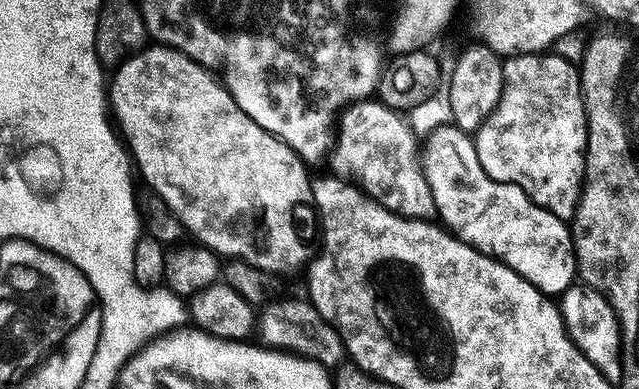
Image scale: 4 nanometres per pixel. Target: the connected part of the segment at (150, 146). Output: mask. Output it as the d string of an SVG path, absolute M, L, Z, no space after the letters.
M153 43L144 49L137 50L112 70L111 80L107 85L107 101L111 106L116 128L119 130L120 136L123 138L124 144L135 162L135 169L140 180L142 177L149 184L146 186L161 197L163 203L167 203L167 207L171 212L181 220L181 226L185 228L186 234L192 235L194 233L201 240L198 242L204 248L213 250L222 258L246 261L268 273L286 275L285 273L299 268L301 264L301 268L306 264L305 245L301 242L296 227L293 226L293 208L300 201L308 202L310 200L310 176L305 175L304 164L294 149L287 147L287 143L283 143L275 135L263 131L263 127L259 127L259 123L255 123L255 119L248 117L239 107L239 103L235 103L233 96L226 91L225 86L221 84L214 74L204 69L199 63L195 63L187 55L183 55L178 49L171 49L167 45Z

